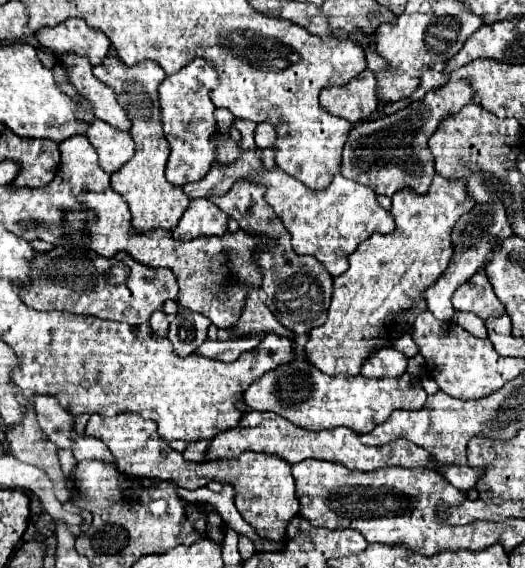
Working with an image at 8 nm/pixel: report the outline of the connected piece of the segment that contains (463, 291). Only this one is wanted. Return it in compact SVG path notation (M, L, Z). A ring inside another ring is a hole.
M484 269L476 271L474 281L468 281L456 289L456 295L452 295L452 305L454 305L454 309L472 311L482 319L504 313L504 307L498 301L498 297L494 295Z

